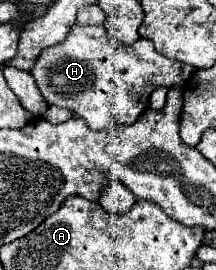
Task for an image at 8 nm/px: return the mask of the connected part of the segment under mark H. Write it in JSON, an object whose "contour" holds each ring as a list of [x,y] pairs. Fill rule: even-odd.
{"contour":[[[73,23],[63,43],[41,51],[31,75],[49,105],[69,109],[85,119],[93,131],[105,131],[115,125],[133,125],[149,107],[149,95],[155,87],[181,85],[181,67],[179,61],[159,55],[147,39],[123,45],[111,39],[103,25]]]}

